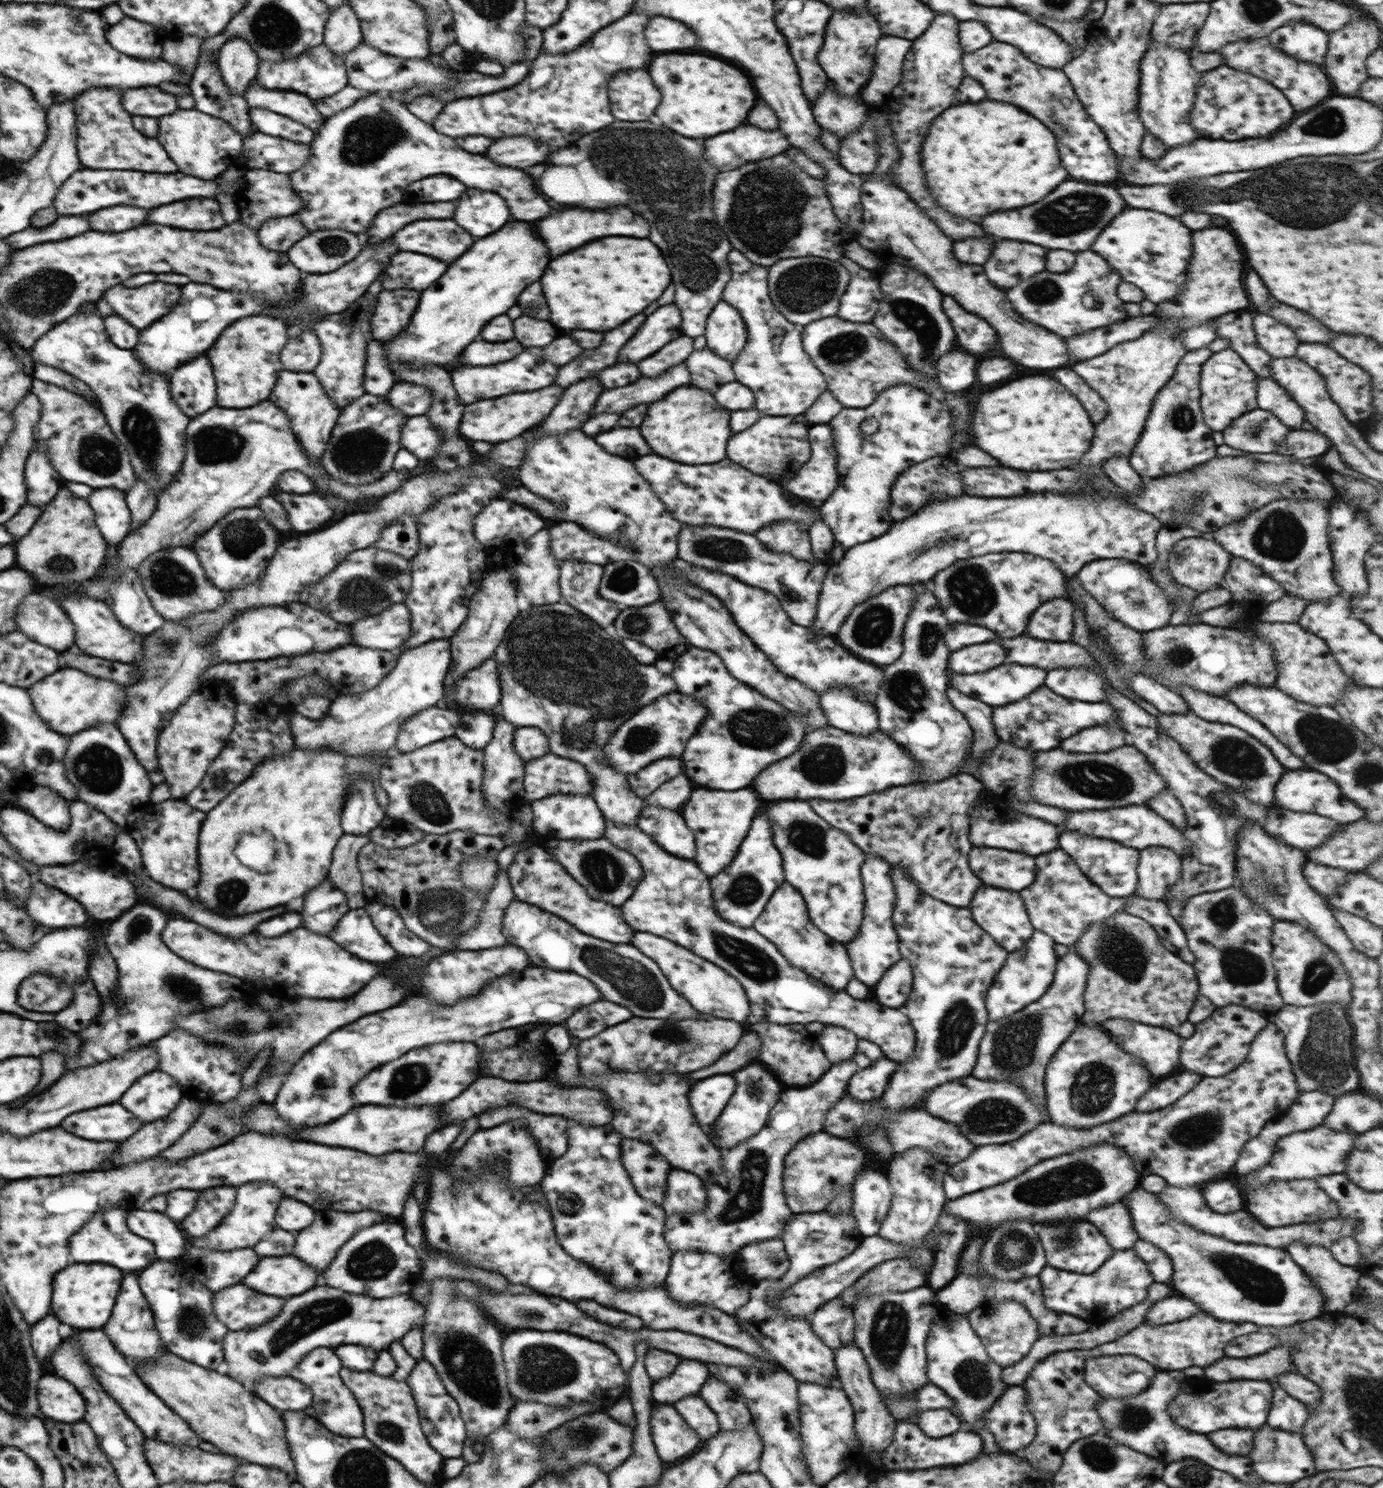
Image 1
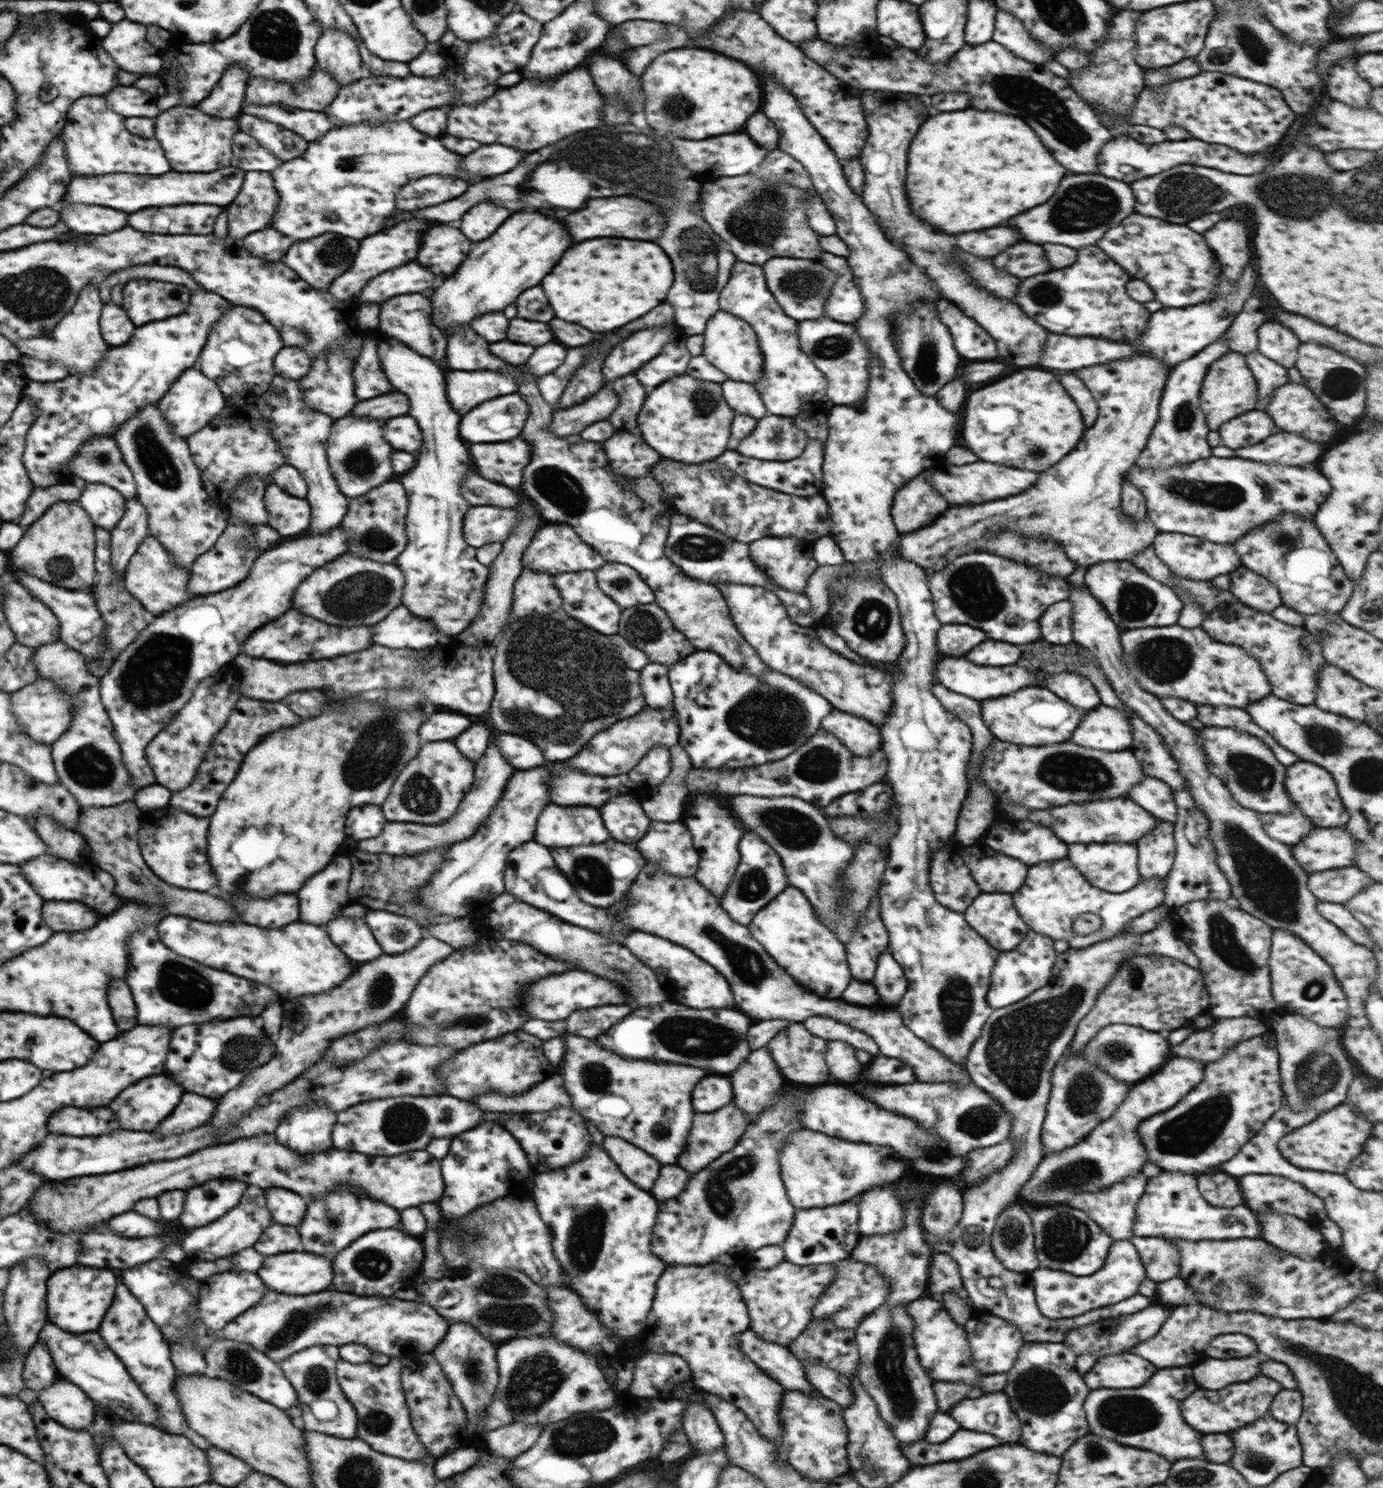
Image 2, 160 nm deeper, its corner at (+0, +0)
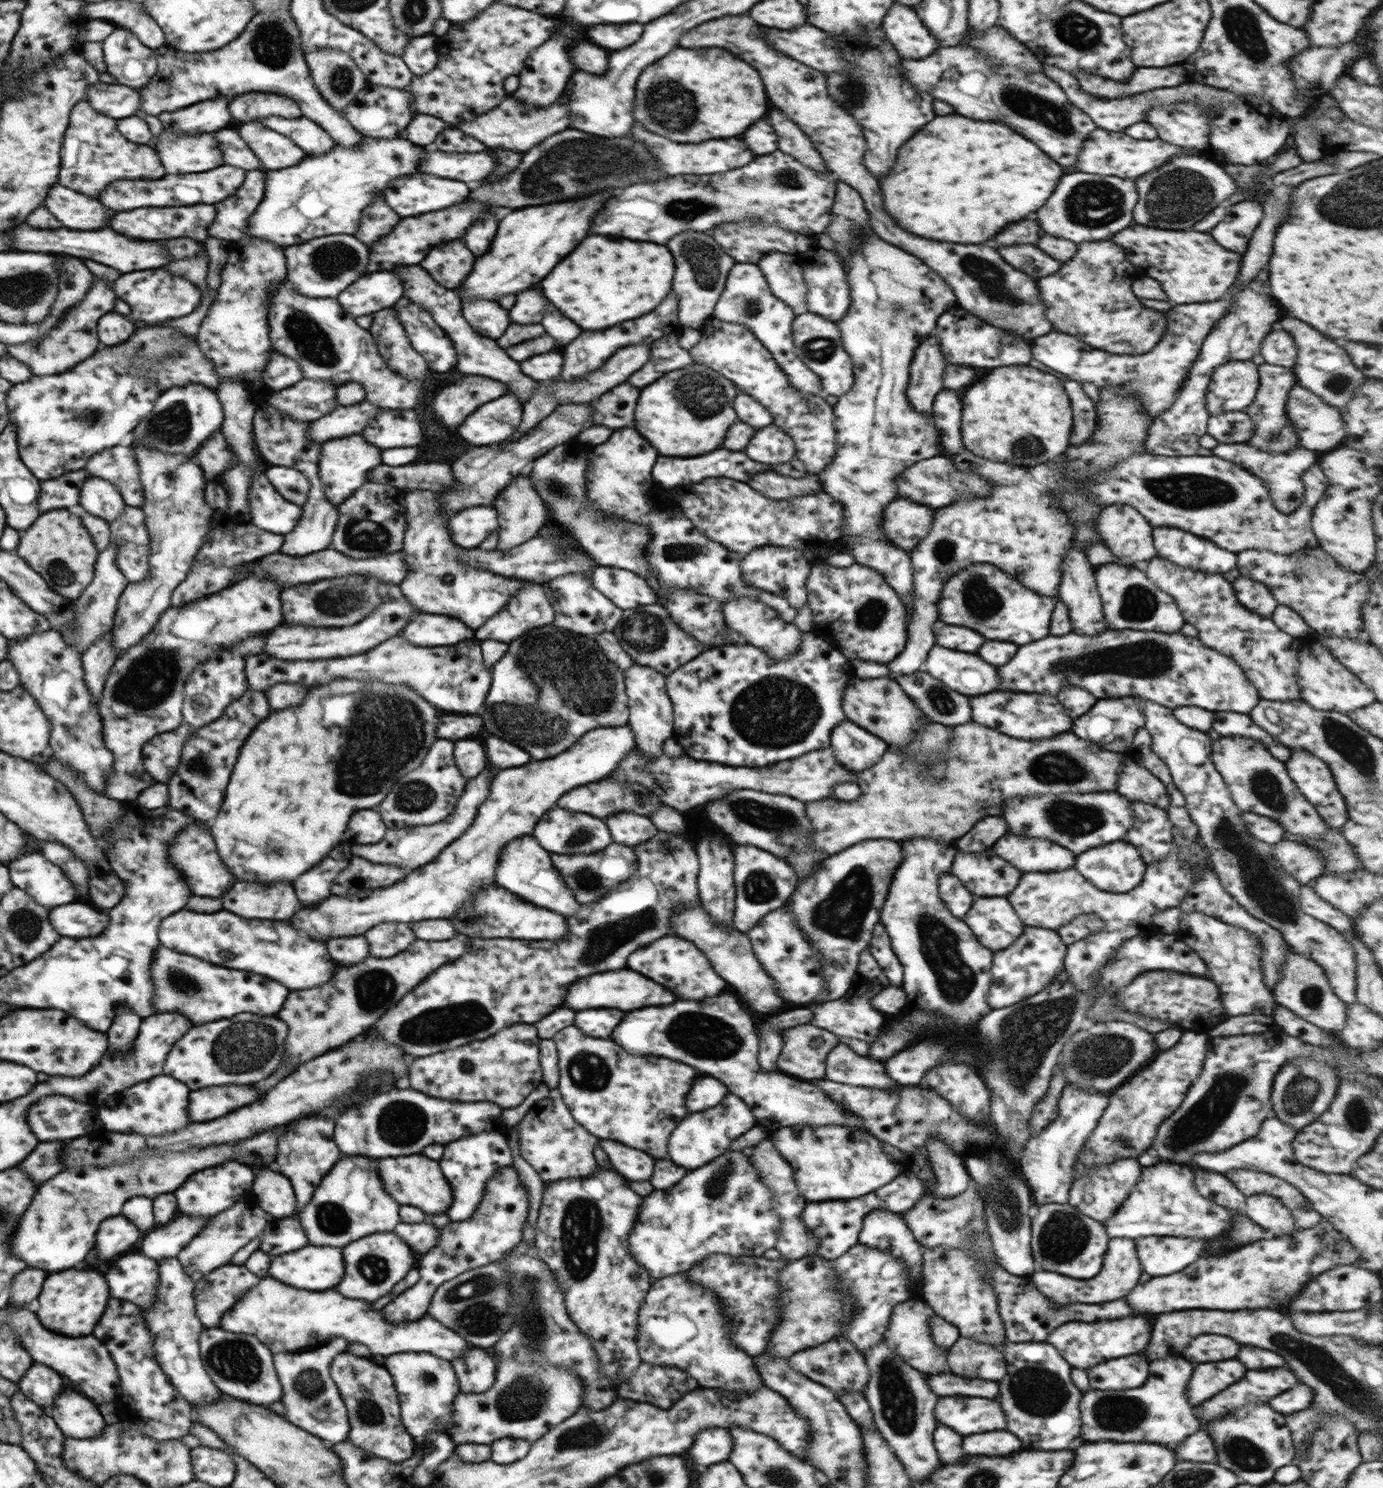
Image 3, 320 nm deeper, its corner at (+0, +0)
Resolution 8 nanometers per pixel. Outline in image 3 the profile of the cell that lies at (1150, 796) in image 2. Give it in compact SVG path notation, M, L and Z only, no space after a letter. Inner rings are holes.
M1126 756L1120 767L1118 791L1130 801L1140 801L1158 806L1167 811L1170 806L1166 785L1147 768L1140 766Z

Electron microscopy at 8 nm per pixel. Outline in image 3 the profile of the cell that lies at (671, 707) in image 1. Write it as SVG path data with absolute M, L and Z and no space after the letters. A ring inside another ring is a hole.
M628 724L624 726L618 727L608 727L608 728L595 728L592 729L592 732L587 732L584 738L580 738L578 742L576 742L572 748L568 748L568 752L561 752L553 757L548 757L544 760L536 760L536 762L530 762L530 764L524 764L524 766L520 766L520 768L507 768L500 769L498 774L493 778L491 782L491 791L488 795L488 798L484 800L481 804L480 808L478 808L478 813L476 814L476 818L473 820L473 823L466 829L466 832L462 833L460 838L451 842L432 862L417 868L416 870L410 871L400 882L395 882L392 886L387 886L384 888L377 888L376 890L364 890L360 892L354 892L348 896L328 896L326 900L322 900L320 904L316 904L316 906L311 906L310 908L300 908L298 912L295 912L292 915L292 920L288 920L289 924L292 924L292 928L296 928L298 932L302 932L302 934L308 934L312 940L328 940L328 938L332 938L332 936L360 936L360 934L364 934L367 930L370 930L372 927L375 927L376 924L380 924L381 922L392 921L395 922L405 922L405 923L415 923L416 921L426 920L426 919L447 919L451 914L454 914L456 911L463 909L466 905L471 905L473 901L473 896L482 888L487 887L495 882L495 872L496 867L499 861L499 854L501 853L502 848L504 848L511 840L519 839L520 837L526 835L532 835L534 827L536 823L548 812L554 808L554 804L556 804L557 800L562 796L562 794L566 794L568 790L572 790L572 788L578 788L578 786L582 786L582 784L588 784L594 782L594 780L600 780L600 778L604 778L604 776L610 776L612 771L615 771L616 768L619 767L619 764L623 762L624 759L627 758L627 754L636 748L636 737L634 737L634 732L629 727Z

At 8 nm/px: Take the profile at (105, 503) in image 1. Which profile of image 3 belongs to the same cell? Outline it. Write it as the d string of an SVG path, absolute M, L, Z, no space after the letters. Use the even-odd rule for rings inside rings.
M88 477L81 488L79 505L109 523L126 510L122 493L111 481Z

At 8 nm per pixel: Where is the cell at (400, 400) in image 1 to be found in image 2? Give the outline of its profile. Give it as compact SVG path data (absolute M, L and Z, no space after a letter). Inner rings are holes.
M390 392L390 394L380 395L370 400L358 401L349 414L383 420L406 414L409 408L408 398L404 394Z

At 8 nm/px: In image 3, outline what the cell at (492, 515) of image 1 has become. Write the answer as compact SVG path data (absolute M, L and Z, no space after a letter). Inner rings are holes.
M490 505L464 508L447 520L447 529L454 544L476 548L490 533L498 532L497 510Z

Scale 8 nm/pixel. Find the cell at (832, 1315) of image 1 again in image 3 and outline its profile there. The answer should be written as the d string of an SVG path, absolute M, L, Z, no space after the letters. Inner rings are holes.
M836 1337L828 1342L801 1350L787 1358L789 1367L829 1388L835 1395L845 1392L863 1392L870 1378L864 1355L847 1338Z

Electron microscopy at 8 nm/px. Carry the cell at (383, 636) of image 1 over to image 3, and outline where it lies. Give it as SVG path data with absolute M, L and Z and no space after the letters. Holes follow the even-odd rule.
M418 612L400 631L400 636L419 647L441 647L472 639L475 631L452 616Z

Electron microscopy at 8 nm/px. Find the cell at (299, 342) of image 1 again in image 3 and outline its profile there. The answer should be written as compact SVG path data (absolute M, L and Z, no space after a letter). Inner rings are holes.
M272 351L269 358L261 372L260 380L270 392L284 390L303 379L299 364L293 358L276 351Z

